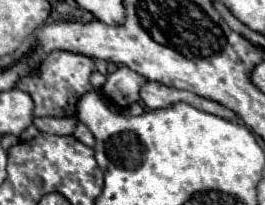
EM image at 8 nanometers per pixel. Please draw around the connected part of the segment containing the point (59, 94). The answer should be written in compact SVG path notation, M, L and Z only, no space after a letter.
M53 51L43 57L41 71L35 77L23 77L17 87L31 95L35 103L35 115L37 117L75 117L77 113L77 99L81 93L91 89L89 77L95 69L95 63L91 57L85 57L81 53L69 53L69 51Z

